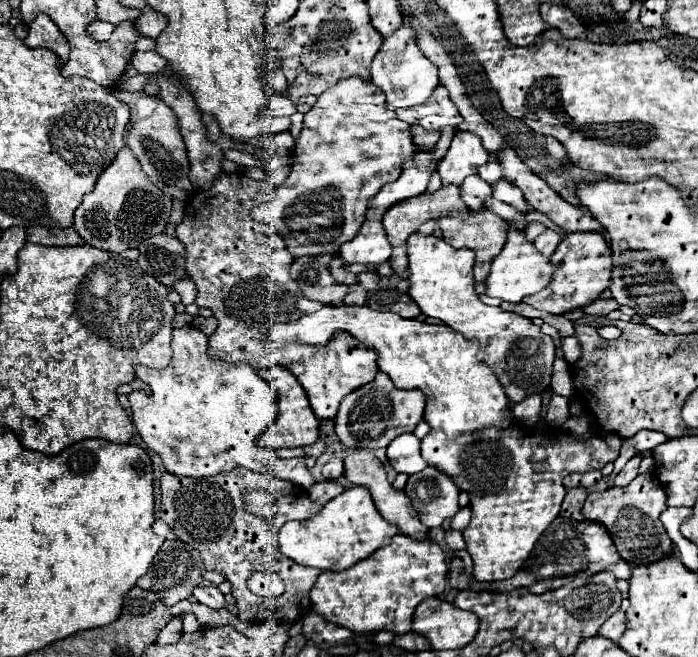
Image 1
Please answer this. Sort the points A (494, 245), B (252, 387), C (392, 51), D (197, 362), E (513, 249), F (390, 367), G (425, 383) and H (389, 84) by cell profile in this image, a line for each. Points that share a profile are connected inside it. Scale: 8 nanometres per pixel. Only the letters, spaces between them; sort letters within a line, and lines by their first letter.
A
B D
C H
E
F G

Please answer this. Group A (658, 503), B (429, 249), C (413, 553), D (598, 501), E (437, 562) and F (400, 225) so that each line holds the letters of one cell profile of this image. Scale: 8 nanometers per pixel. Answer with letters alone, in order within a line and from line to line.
A D
B
C E
F

